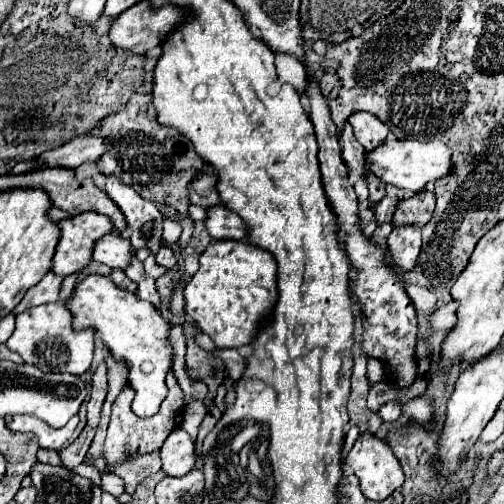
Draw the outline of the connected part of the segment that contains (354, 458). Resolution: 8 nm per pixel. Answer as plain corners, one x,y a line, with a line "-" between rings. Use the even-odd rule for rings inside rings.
362,432
346,456
346,464
360,478
364,496
384,500
402,486
404,474
388,442
372,432

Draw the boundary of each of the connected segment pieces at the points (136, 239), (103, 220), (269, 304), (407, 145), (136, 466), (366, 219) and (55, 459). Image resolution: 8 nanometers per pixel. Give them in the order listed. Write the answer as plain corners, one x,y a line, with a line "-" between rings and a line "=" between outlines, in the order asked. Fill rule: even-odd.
106,178
106,194
122,210
132,246
136,250
148,248
150,254
156,254
162,248
162,212
152,202
140,198
132,188
124,186
118,178
=
82,212
60,220
58,228
60,240
52,258
52,270
60,276
70,276
92,260
92,246
112,230
112,220
104,214
=
214,240
200,256
200,268
184,288
186,314
218,348
250,344
260,322
276,304
276,260
270,252
240,240
=
386,140
374,150
364,154
366,170
378,176
384,184
392,184
404,190
420,192
426,188
428,182
436,182
438,178
446,176
452,170
450,148
444,142
418,142
418,140
=
144,454
132,458
132,462
126,462
122,468
109,468
105,472
113,473
126,482
126,492
134,494
136,486
150,474
160,470
160,454
=
364,208
364,210
358,212
358,216
360,216
362,232
364,232
366,236
370,236
370,234
374,232
374,228
376,228
376,224
374,224
374,212
372,212
370,208
=
39,448
37,451
37,458
42,463
64,467
60,460
60,456
56,451

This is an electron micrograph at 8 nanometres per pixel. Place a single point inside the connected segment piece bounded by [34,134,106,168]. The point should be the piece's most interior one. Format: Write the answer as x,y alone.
82,149

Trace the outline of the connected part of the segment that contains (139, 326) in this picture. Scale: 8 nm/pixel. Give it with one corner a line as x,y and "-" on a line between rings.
90,274
82,282
78,282
66,302
66,308
72,312
72,328
76,332
84,328
96,330
114,354
114,358
128,364
128,382
136,390
136,398
132,404
134,414
156,414
160,402
164,400
164,394
168,392
164,378
168,368
172,366
172,350
168,342
170,322
164,320
150,302
140,300
136,298
136,294
118,288
112,278
102,274

